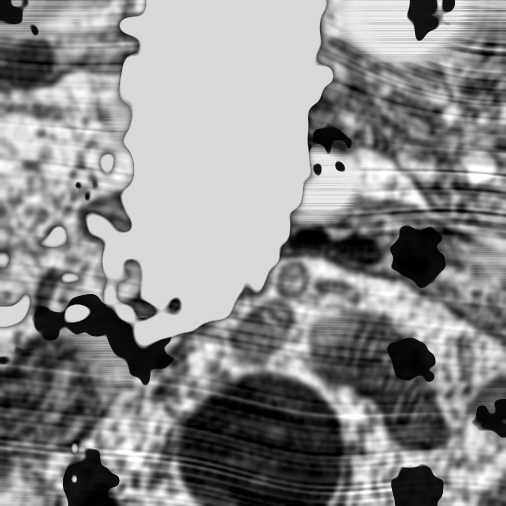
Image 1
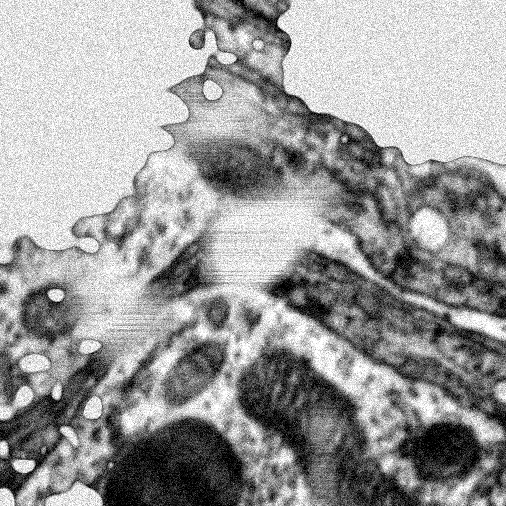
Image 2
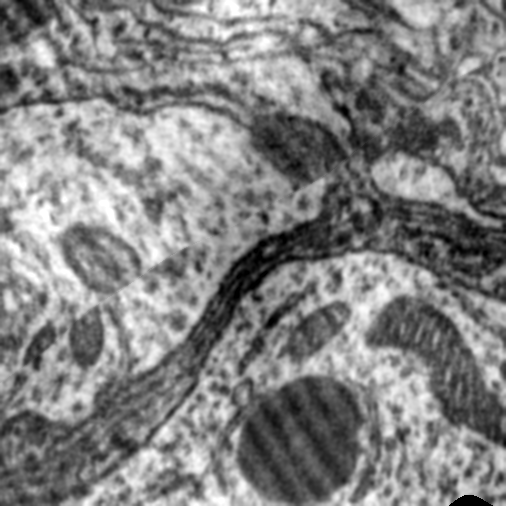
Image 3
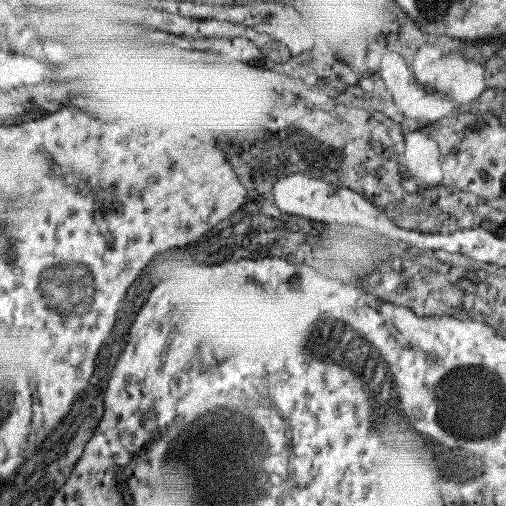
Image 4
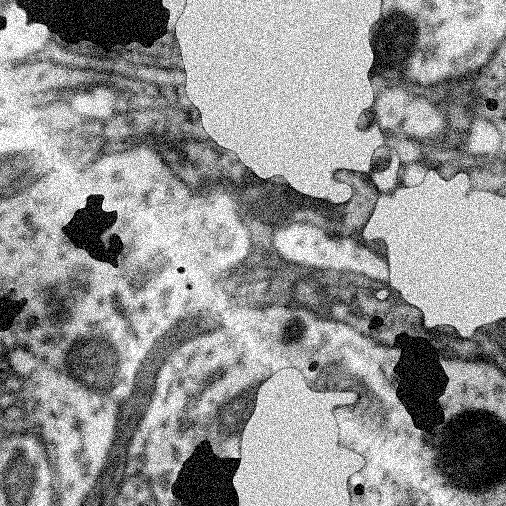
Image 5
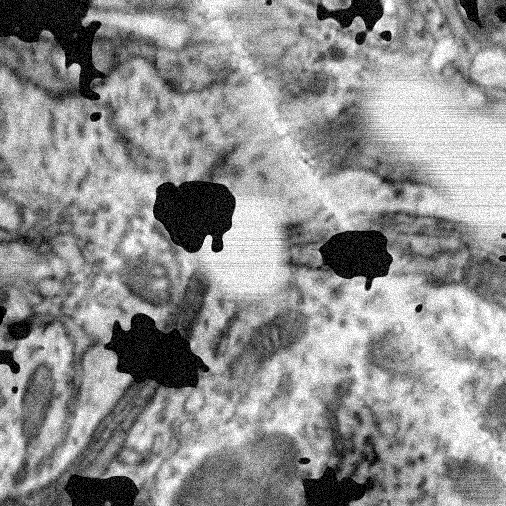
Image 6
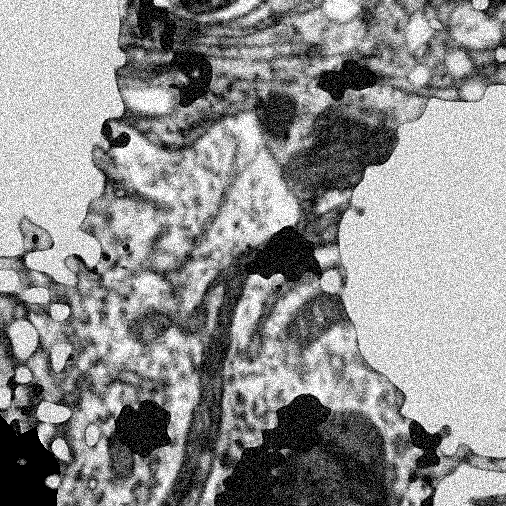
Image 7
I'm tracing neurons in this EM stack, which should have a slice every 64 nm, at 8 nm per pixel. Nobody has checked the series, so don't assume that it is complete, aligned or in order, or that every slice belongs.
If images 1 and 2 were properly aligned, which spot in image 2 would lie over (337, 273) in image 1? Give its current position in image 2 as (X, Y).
(260, 302)

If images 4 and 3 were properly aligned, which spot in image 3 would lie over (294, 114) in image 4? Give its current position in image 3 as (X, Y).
(347, 112)

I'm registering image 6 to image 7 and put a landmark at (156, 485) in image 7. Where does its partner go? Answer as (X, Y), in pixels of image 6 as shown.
(52, 471)

